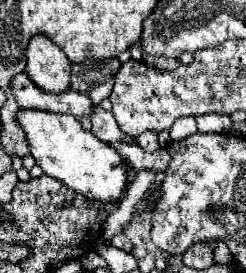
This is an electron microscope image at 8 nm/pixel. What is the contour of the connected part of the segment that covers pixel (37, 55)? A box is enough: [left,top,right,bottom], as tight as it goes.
[26,34,70,94]

